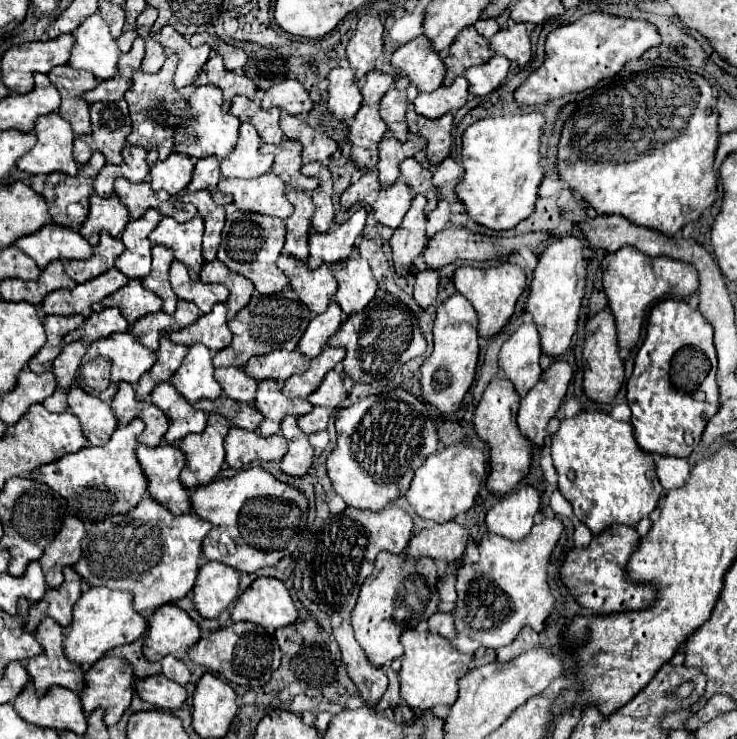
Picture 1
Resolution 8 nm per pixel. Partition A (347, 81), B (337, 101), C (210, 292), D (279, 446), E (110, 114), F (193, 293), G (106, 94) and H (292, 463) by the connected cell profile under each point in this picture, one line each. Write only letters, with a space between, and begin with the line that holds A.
A B
C F
D
E
G
H

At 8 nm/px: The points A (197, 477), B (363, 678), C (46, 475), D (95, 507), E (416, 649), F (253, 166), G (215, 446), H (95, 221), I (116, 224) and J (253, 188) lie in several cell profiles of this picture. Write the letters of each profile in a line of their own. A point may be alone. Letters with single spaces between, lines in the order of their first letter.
A G
B
C D
E
F
H I
J

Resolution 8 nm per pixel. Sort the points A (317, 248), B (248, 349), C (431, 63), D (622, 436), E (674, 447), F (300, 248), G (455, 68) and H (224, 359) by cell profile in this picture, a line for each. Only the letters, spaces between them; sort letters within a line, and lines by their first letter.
A
B H
C
D
E
F
G

